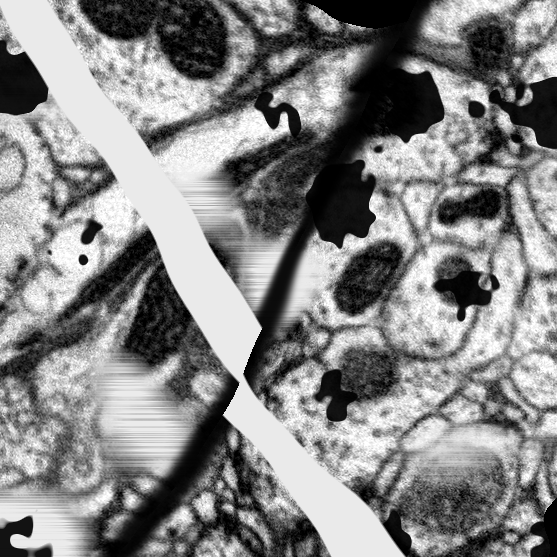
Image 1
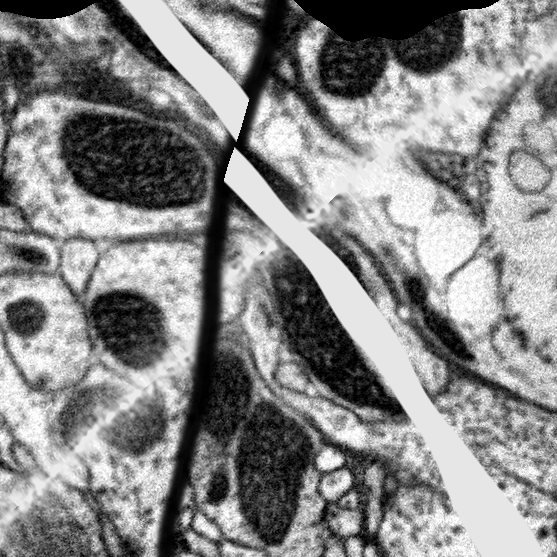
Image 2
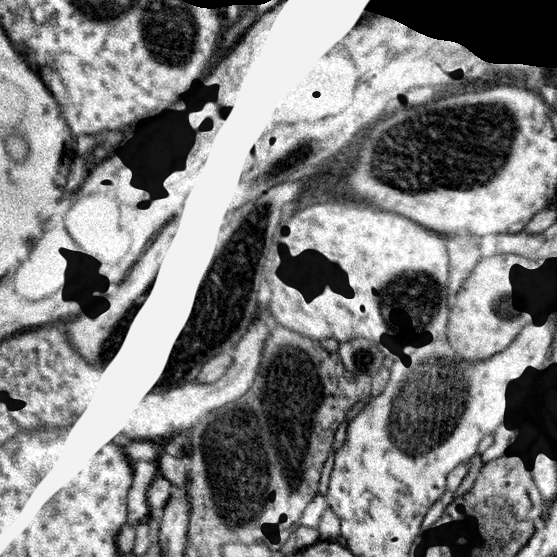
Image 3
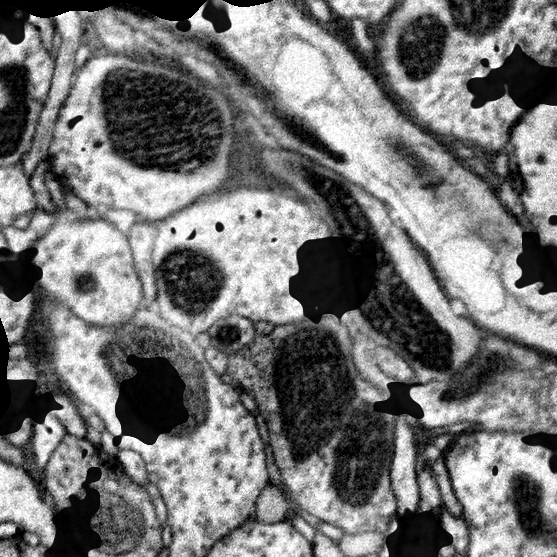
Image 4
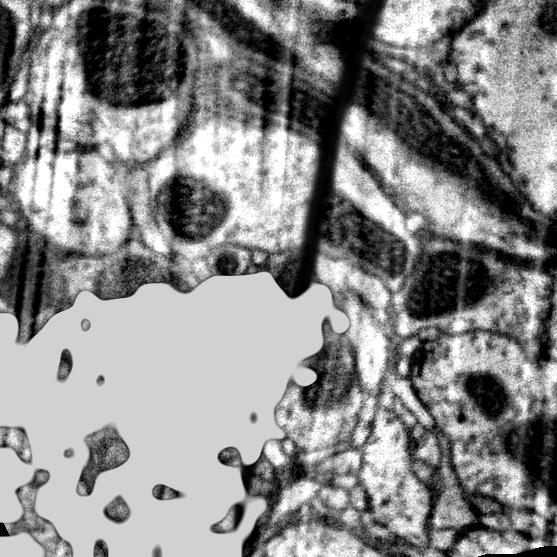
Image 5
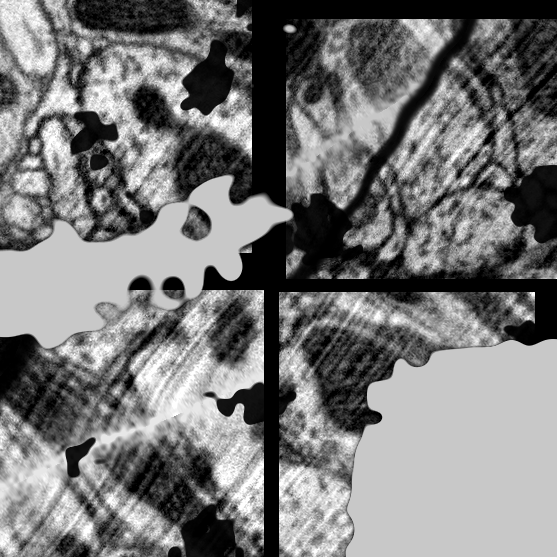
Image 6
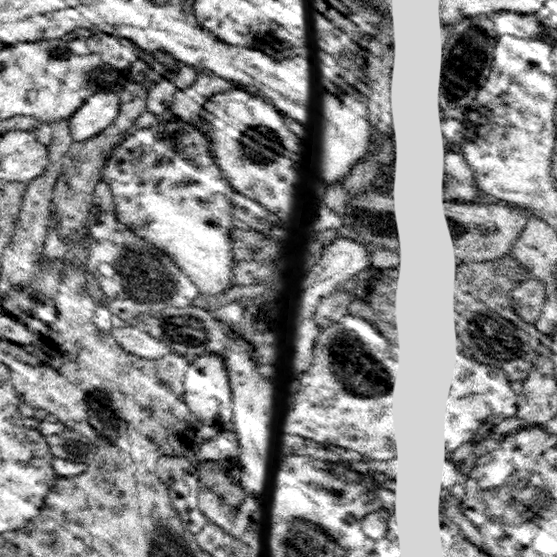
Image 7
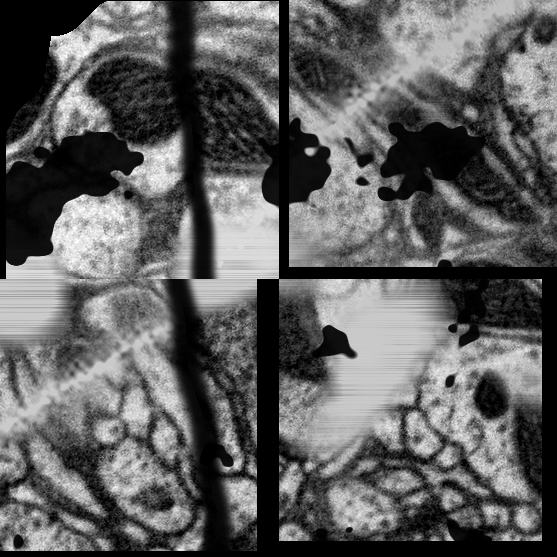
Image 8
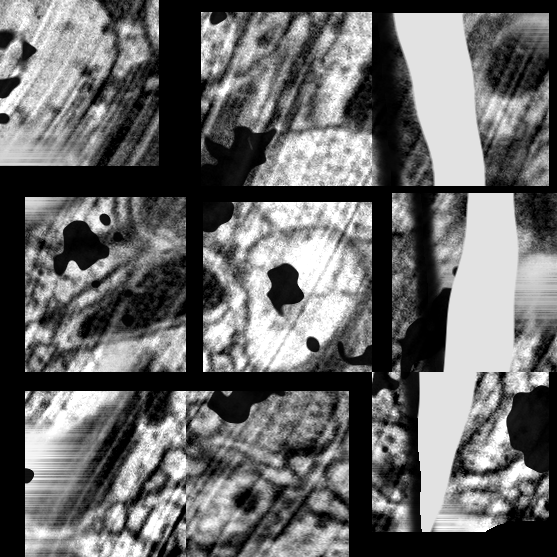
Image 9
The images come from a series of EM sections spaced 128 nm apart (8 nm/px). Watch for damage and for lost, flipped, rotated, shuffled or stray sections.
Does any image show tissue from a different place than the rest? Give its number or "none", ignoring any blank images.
7

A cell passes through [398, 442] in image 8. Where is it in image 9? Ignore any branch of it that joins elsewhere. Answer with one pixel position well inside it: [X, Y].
[203, 420]

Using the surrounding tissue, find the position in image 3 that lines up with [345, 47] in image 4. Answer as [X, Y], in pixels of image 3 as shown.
[243, 38]

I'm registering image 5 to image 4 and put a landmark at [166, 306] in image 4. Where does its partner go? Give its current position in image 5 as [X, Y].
[167, 244]

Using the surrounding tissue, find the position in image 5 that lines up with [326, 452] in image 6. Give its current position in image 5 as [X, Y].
[88, 132]

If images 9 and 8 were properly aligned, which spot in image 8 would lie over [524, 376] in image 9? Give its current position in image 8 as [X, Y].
[136, 434]

